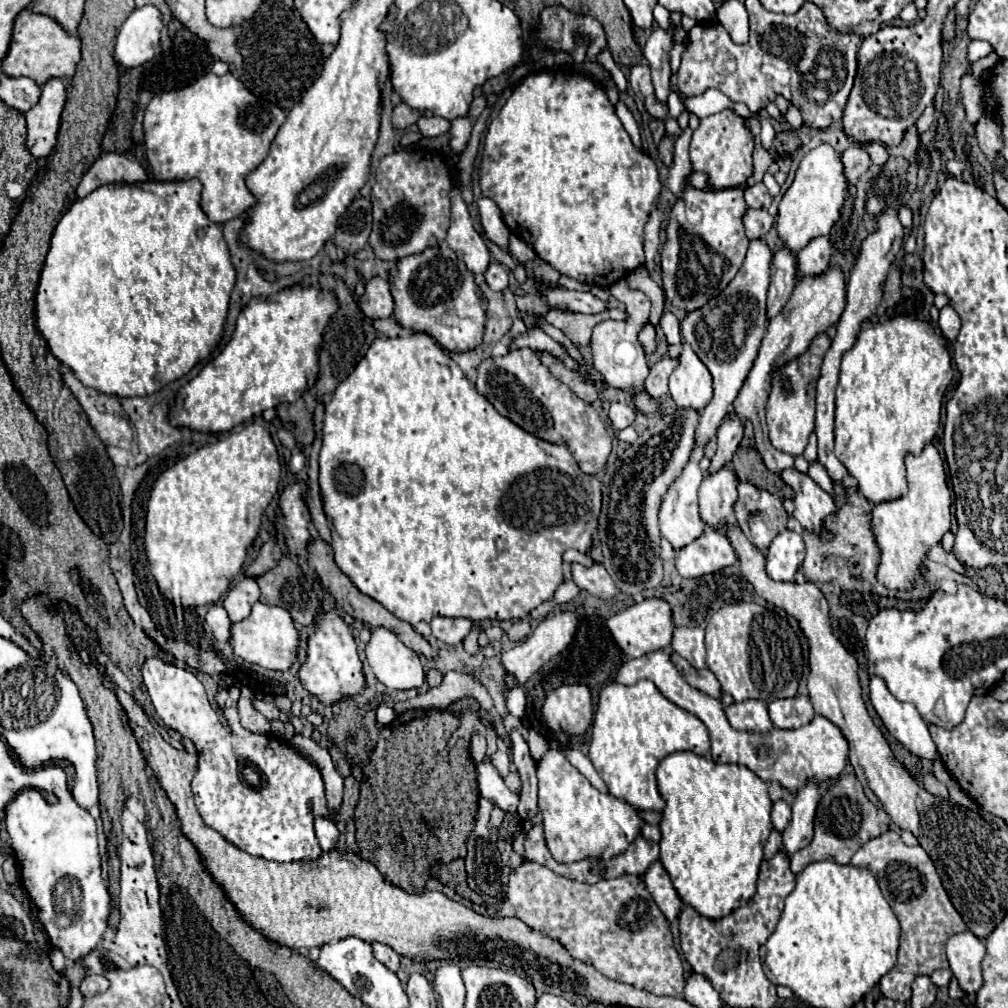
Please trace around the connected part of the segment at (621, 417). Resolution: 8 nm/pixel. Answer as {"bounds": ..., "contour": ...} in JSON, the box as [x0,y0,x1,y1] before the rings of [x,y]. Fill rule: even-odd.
{"bounds":[608,403,636,431],"contour":[[[612,403],[610,411],[608,411],[608,417],[610,417],[614,429],[620,431],[620,429],[626,429],[626,427],[630,427],[634,423],[636,411],[626,403]]]}

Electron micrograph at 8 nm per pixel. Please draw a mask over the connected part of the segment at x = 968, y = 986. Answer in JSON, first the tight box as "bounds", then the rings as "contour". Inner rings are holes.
{"bounds":[946,931,986,997],"contour":[[[972,931],[952,935],[946,943],[950,969],[968,997],[982,987],[982,957],[986,953],[984,941],[976,939]]]}

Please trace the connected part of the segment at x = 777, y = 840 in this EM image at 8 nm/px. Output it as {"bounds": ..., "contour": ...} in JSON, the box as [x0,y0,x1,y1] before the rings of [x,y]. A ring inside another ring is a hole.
{"bounds":[764,829,782,859],"contour":[[[772,829],[770,837],[768,837],[766,845],[764,845],[764,857],[766,857],[766,859],[770,859],[774,853],[778,853],[778,851],[780,851],[780,847],[782,847],[782,833],[780,833],[780,831],[776,831],[776,829]]]}

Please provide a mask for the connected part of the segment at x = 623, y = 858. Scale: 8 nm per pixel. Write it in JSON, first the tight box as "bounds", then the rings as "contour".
{"bounds":[604,837,660,879],"contour":[[[638,837],[626,849],[626,853],[622,853],[622,855],[604,863],[604,877],[614,879],[614,877],[620,877],[622,873],[644,875],[644,871],[648,871],[648,867],[654,861],[658,861],[658,855],[660,855],[658,843],[648,841],[644,837]]]}

